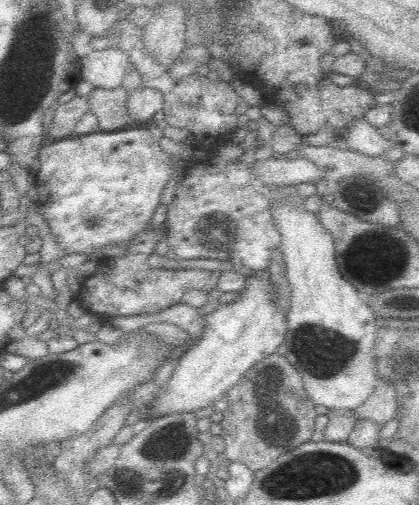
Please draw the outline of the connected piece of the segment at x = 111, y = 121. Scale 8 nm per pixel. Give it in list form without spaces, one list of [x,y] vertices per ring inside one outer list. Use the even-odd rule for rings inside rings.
[[[96,87],[87,95],[89,112],[98,119],[100,132],[122,130],[133,122],[127,115],[126,99],[129,90],[125,87],[104,89]]]

